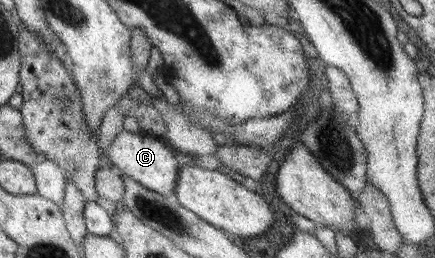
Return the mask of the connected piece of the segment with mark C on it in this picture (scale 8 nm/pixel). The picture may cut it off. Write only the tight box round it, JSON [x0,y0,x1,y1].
[107,129,180,198]

